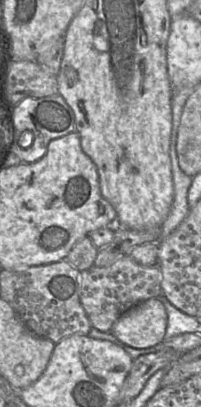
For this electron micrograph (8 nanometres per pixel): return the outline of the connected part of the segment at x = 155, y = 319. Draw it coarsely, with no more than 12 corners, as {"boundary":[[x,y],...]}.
{"boundary":[[150,298],[122,314],[111,333],[130,347],[164,342],[163,302]]}

